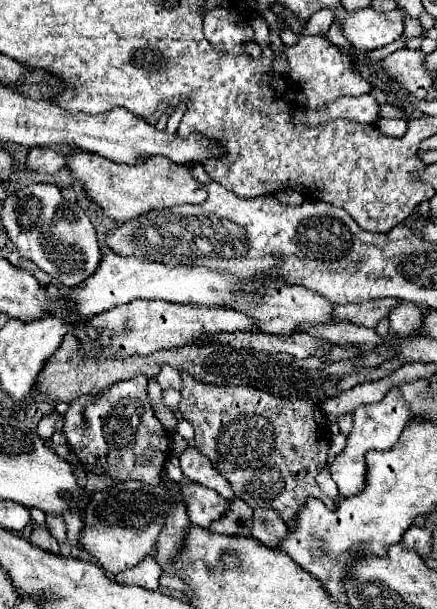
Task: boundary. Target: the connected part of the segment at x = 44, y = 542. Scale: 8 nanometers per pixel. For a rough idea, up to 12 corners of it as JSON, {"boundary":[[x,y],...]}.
{"boundary":[[35,523],[29,541],[49,553],[59,553],[59,543],[45,525]]}

